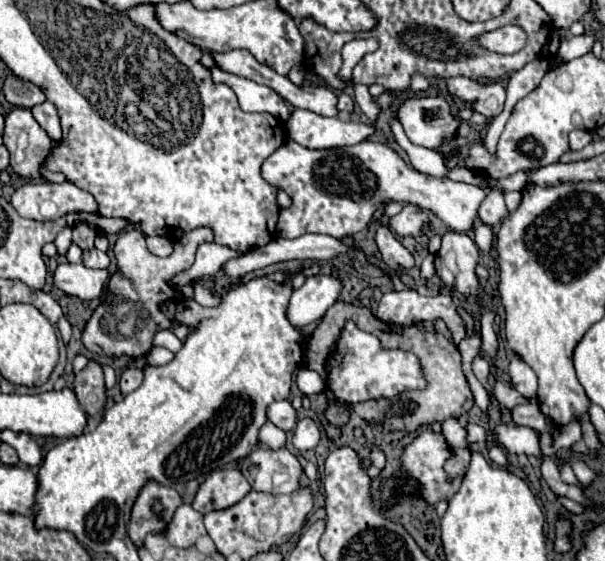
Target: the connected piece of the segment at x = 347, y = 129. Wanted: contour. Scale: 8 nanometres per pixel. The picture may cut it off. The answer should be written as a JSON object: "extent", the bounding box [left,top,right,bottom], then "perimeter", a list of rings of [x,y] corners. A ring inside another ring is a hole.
{"extent":[288,109,372,149],"perimeter":[[[294,109],[288,119],[288,137],[308,149],[346,147],[364,141],[372,133],[366,123],[342,121],[338,117],[322,117],[312,111]]]}

